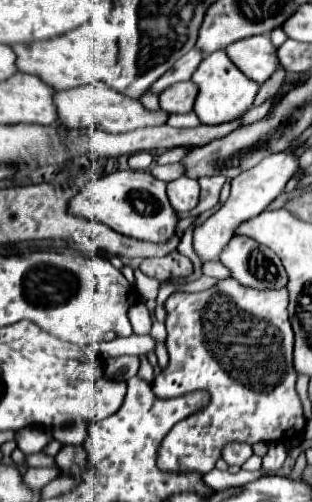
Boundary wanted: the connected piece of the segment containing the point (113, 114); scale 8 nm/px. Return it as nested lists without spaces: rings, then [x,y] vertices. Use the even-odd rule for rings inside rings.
[[[95,83],[95,85],[83,85],[83,87],[75,87],[75,89],[67,89],[67,91],[57,91],[55,93],[55,105],[59,107],[59,117],[65,123],[65,127],[69,129],[99,129],[105,133],[129,133],[135,129],[143,129],[143,127],[159,127],[165,125],[169,119],[169,113],[163,109],[157,111],[149,111],[141,105],[139,99],[131,99],[123,93],[119,93],[117,89],[105,85],[105,83]]]

